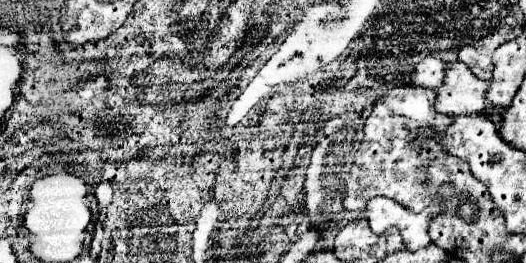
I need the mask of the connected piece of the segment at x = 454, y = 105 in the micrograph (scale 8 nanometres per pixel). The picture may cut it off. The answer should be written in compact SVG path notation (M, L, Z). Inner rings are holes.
M446 61L446 75L442 87L436 89L436 111L444 115L478 115L486 107L486 85L474 77L462 61Z

